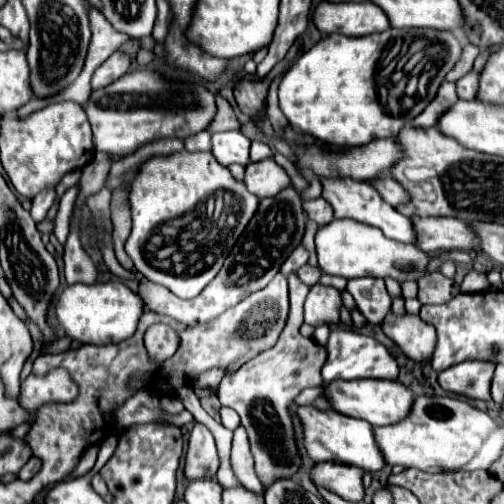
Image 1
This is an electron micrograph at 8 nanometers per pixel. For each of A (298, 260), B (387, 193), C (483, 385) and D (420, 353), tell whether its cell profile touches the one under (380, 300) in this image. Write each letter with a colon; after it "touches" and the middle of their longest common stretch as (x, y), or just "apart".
A: apart
B: apart
C: apart
D: touches (384, 318)

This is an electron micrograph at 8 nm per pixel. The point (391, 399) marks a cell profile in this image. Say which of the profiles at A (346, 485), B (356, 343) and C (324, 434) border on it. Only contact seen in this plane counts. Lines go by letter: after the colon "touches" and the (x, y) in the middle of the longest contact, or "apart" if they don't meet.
A: apart
B: touches (361, 378)
C: touches (351, 416)

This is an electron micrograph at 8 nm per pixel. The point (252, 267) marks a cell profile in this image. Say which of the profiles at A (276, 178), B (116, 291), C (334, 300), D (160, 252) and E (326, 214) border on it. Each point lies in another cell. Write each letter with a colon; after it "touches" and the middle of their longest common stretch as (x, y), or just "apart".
A: touches (276, 194)
B: touches (141, 298)
C: apart
D: touches (215, 275)
E: touches (303, 209)

